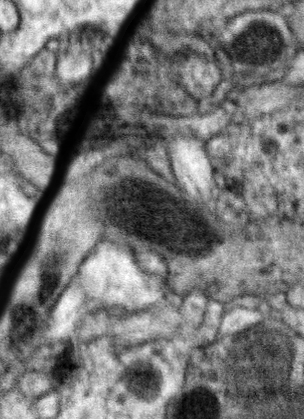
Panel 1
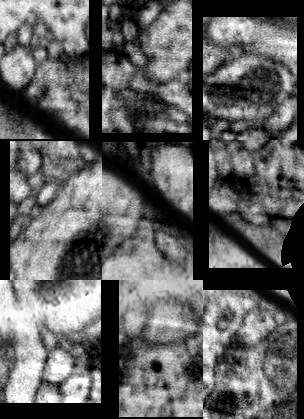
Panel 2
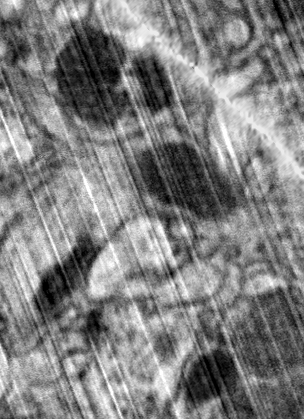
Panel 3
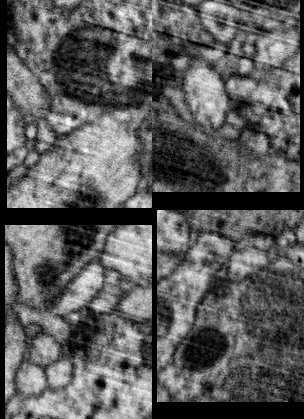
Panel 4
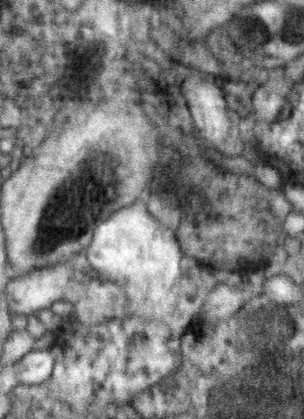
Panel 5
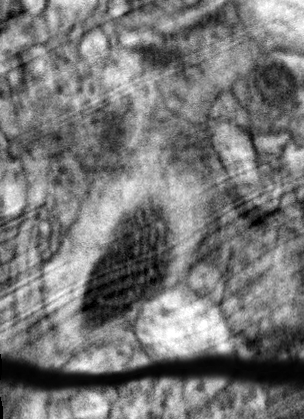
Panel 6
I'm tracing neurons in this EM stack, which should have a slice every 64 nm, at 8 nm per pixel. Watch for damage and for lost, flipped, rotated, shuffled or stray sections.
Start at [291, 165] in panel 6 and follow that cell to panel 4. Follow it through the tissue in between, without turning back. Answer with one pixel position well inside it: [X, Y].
[272, 48]

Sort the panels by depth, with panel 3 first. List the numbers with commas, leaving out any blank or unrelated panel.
3, 1, 4, 2, 5, 6

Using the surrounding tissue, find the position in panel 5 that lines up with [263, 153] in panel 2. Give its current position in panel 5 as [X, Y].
[281, 117]

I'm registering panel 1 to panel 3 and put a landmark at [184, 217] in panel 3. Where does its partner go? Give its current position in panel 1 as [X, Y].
[153, 253]

